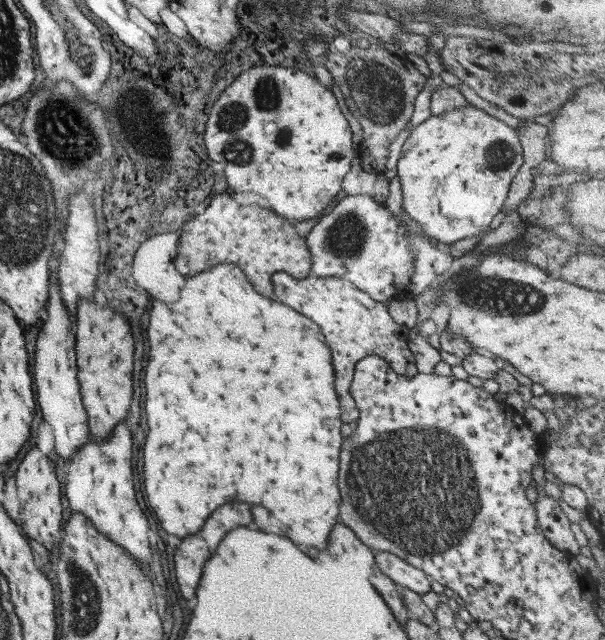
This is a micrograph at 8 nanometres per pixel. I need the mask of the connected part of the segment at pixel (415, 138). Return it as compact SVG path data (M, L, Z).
M474 105L461 106L431 116L409 132L398 158L397 175L403 194L403 212L416 220L425 234L443 242L442 244L450 245L457 240L490 230L492 218L504 206L512 179L524 164L522 153L517 132Z

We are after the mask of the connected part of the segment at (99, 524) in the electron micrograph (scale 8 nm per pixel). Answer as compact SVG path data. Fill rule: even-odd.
M128 421L116 425L107 440L95 440L89 434L89 442L69 460L66 468L66 498L74 513L82 513L106 539L115 542L142 565L144 571L151 568L151 551L148 543L148 518L140 509L136 490L132 483L132 434Z

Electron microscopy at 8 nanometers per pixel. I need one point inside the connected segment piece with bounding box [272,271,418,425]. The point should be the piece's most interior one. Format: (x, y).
(355, 325)

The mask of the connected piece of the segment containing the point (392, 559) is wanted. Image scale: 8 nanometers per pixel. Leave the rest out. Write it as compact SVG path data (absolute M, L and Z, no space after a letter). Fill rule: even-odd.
M375 551L376 565L398 585L405 586L420 595L431 590L431 578L422 570L401 560L389 552Z

